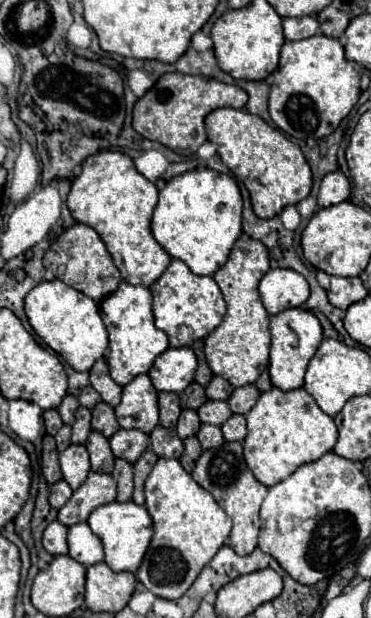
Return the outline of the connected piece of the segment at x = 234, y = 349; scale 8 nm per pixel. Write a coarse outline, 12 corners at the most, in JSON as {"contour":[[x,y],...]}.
{"contour":[[242,234],[214,274],[228,312],[204,340],[214,374],[254,384],[268,366],[270,320],[260,240]]}

